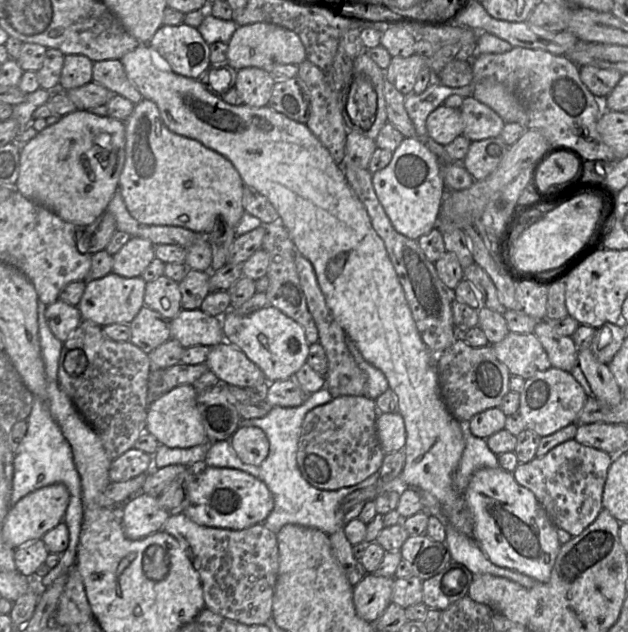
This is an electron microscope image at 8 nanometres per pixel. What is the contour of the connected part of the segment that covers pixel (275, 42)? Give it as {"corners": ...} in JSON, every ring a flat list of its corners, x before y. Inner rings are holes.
{"corners":[[256,22,238,26,227,43,226,63,239,70,245,67,268,69,274,64,299,65,306,60,305,48,296,33,284,27]]}

